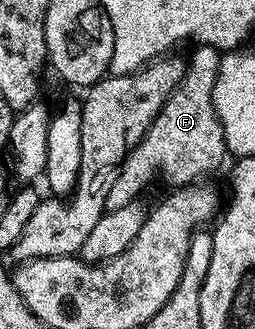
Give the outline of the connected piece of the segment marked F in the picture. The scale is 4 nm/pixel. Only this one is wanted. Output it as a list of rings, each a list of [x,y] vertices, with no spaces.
[[[198,45],[195,50],[197,51],[194,52],[193,59],[191,57],[188,59],[185,76],[180,85],[177,86],[177,91],[170,96],[167,104],[163,104],[159,116],[151,124],[151,128],[146,132],[143,141],[134,150],[130,150],[129,157],[126,158],[124,166],[121,167],[112,192],[112,197],[118,203],[132,203],[136,199],[133,197],[143,193],[145,186],[151,185],[160,174],[170,182],[170,187],[173,188],[196,183],[198,180],[204,179],[201,178],[204,174],[219,169],[221,161],[227,158],[223,128],[219,124],[217,113],[213,107],[213,89],[219,72],[221,54],[213,46]]]

